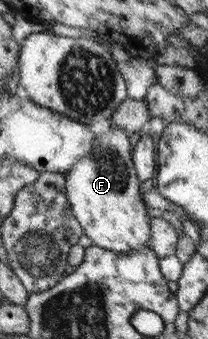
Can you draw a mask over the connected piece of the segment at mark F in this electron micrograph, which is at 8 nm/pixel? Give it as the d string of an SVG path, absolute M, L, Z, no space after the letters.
M109 126L102 135L96 135L92 143L92 151L88 157L78 160L65 174L65 193L74 219L78 222L83 235L91 240L94 246L112 252L128 252L149 246L150 226L145 211L145 204L138 191L139 180L131 160L131 147L126 131Z

